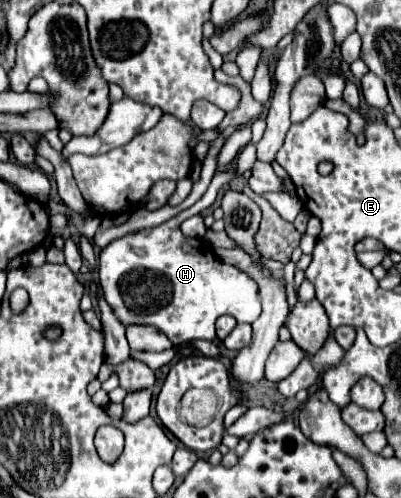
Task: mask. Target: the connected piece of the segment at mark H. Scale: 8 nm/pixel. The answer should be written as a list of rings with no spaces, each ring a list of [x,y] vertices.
[[[217,172],[207,188],[207,192],[203,194],[203,198],[199,202],[195,202],[191,208],[179,212],[177,216],[173,216],[171,220],[153,226],[153,228],[145,228],[139,230],[135,234],[127,234],[119,240],[113,240],[105,250],[101,250],[99,254],[99,286],[103,290],[103,298],[105,302],[109,302],[109,306],[113,306],[113,312],[117,314],[117,320],[123,326],[131,326],[131,324],[151,324],[157,326],[175,346],[179,344],[187,344],[191,340],[214,340],[213,326],[219,316],[229,314],[233,316],[239,324],[251,324],[257,320],[257,316],[261,314],[261,300],[259,300],[259,290],[257,284],[241,270],[237,270],[235,266],[223,264],[219,258],[215,258],[211,254],[211,246],[207,240],[203,238],[187,238],[179,226],[183,220],[187,220],[193,214],[203,212],[207,206],[211,206],[217,198],[219,188],[223,188],[225,184],[229,184],[231,180],[231,172]]]

